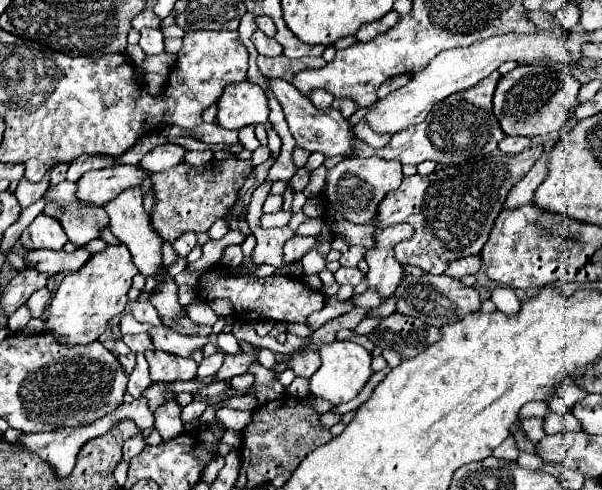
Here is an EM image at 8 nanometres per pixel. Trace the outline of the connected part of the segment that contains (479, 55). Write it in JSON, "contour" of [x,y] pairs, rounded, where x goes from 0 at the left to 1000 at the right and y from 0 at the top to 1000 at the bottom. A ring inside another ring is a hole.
{"contour":[[[917,33],[917,41],[924,49],[924,61],[904,61],[904,57],[890,53],[890,61],[884,69],[857,73],[847,65],[847,69],[817,73],[811,82],[794,82],[791,90],[781,90],[774,98],[751,98],[751,102],[731,106],[731,114],[724,114],[711,131],[711,139],[704,139],[701,147],[691,147],[671,180],[654,184],[641,200],[628,204],[621,212],[621,224],[605,237],[608,249],[631,273],[641,273],[641,269],[654,273],[654,269],[664,269],[684,253],[698,253],[724,208],[744,200],[754,188],[784,180],[801,159],[814,155],[841,122],[850,122],[860,131],[887,131],[887,127],[900,127],[900,122],[917,122],[917,127],[960,139],[963,127],[944,127],[944,114],[947,114],[947,106],[940,98],[944,65],[934,61],[930,41],[924,33]]]}

